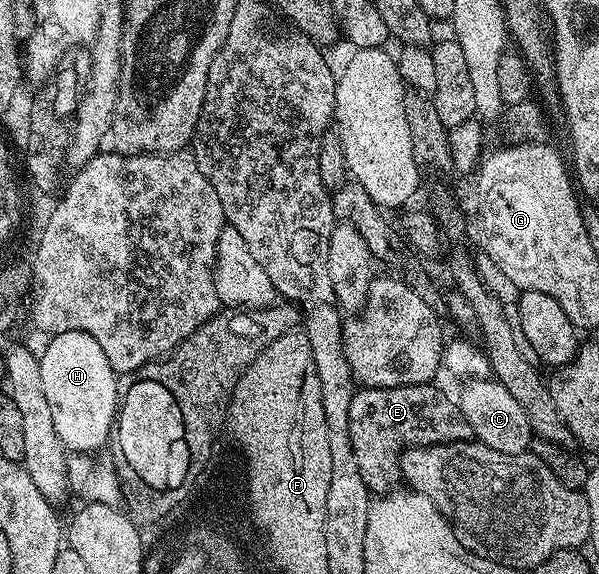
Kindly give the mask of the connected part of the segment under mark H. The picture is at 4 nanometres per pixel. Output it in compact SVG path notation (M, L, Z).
M68 330L67 333L59 333L52 336L46 343L48 343L43 351L40 352L40 377L42 378L43 395L47 400L47 405L50 406L51 417L54 420L55 431L60 437L62 446L65 447L66 452L69 453L97 453L97 450L104 445L105 441L110 440L113 426L116 420L116 375L111 369L110 361L106 353L101 349L99 343L95 341L90 334L83 333L79 330Z

